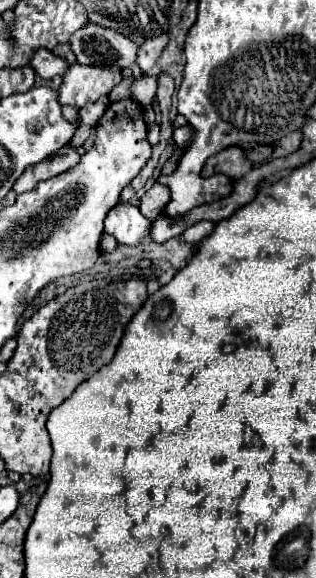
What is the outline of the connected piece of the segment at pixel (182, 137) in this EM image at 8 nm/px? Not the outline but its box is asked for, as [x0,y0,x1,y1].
[173,126,193,148]

